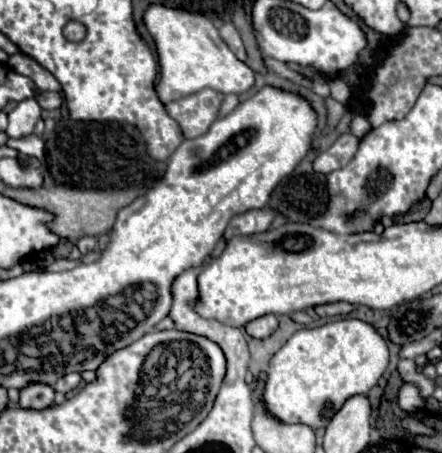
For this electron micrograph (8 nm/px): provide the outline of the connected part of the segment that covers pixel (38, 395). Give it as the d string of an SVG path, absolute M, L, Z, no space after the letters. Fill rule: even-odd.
M28 384L20 390L20 406L26 410L46 410L54 404L54 390L46 384Z

